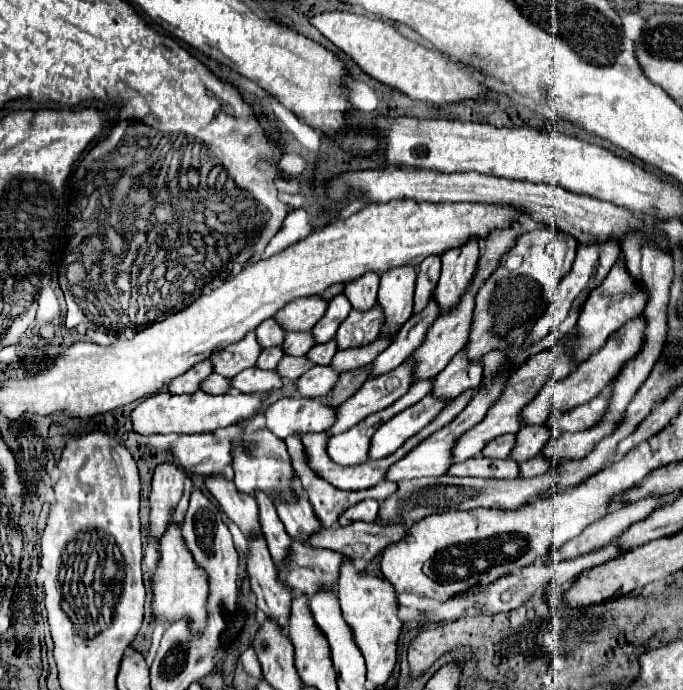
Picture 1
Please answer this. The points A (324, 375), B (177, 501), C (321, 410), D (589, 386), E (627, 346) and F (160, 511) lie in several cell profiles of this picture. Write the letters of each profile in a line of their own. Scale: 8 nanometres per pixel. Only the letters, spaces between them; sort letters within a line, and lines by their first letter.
A
B F
C
D E

